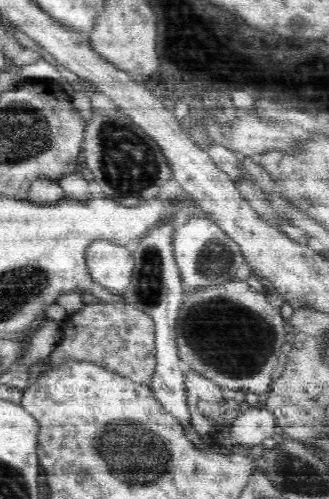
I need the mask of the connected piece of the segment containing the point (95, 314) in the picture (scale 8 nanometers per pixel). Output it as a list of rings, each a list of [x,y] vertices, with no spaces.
[[[89,299],[87,305],[60,322],[62,339],[55,350],[45,358],[48,365],[56,367],[61,361],[93,361],[114,372],[122,373],[133,381],[147,386],[156,369],[156,338],[152,316],[125,302],[107,303]]]

